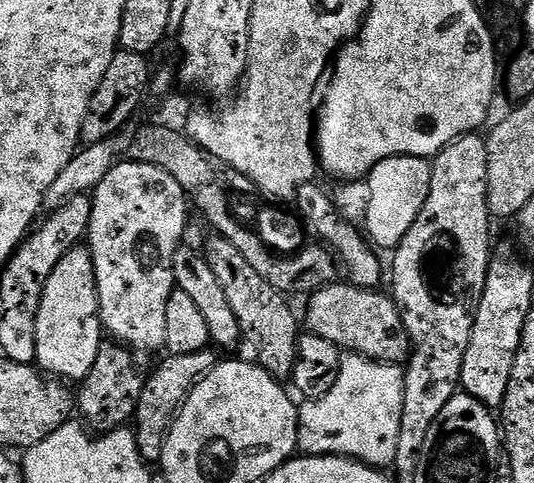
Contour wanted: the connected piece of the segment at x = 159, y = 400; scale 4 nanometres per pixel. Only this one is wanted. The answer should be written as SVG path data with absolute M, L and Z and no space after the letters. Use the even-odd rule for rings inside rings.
M212 348L200 349L195 353L174 353L166 356L166 361L153 374L145 377L145 386L141 392L135 418L138 445L142 447L164 446L165 434L173 426L174 419L181 412L199 378L206 377L219 364L219 357L216 355L218 356Z

